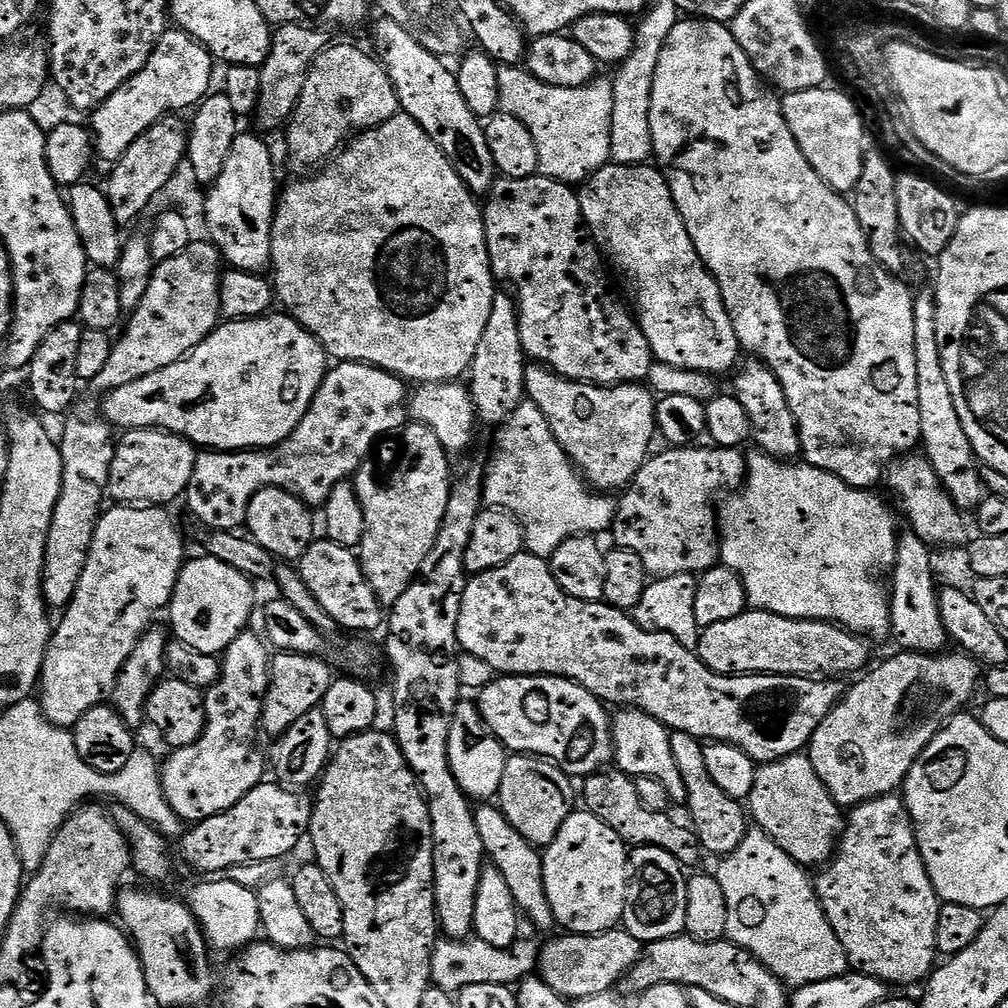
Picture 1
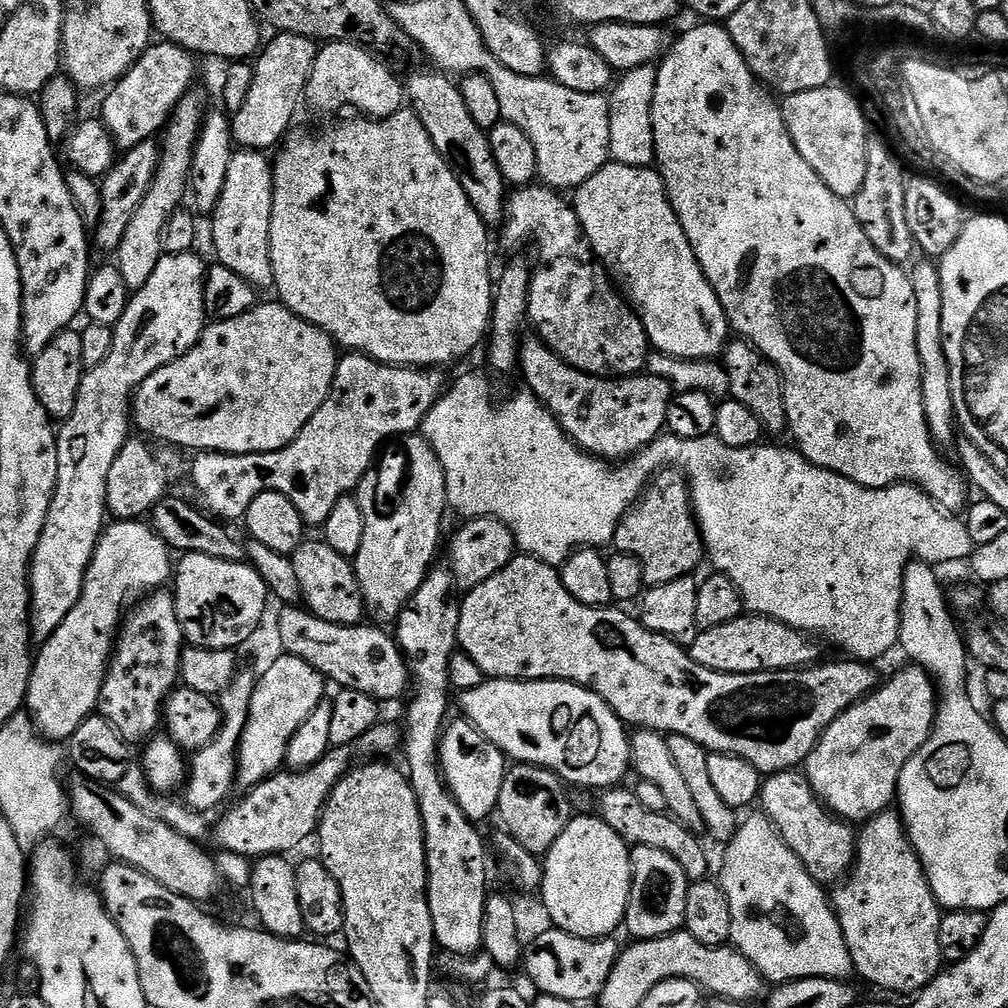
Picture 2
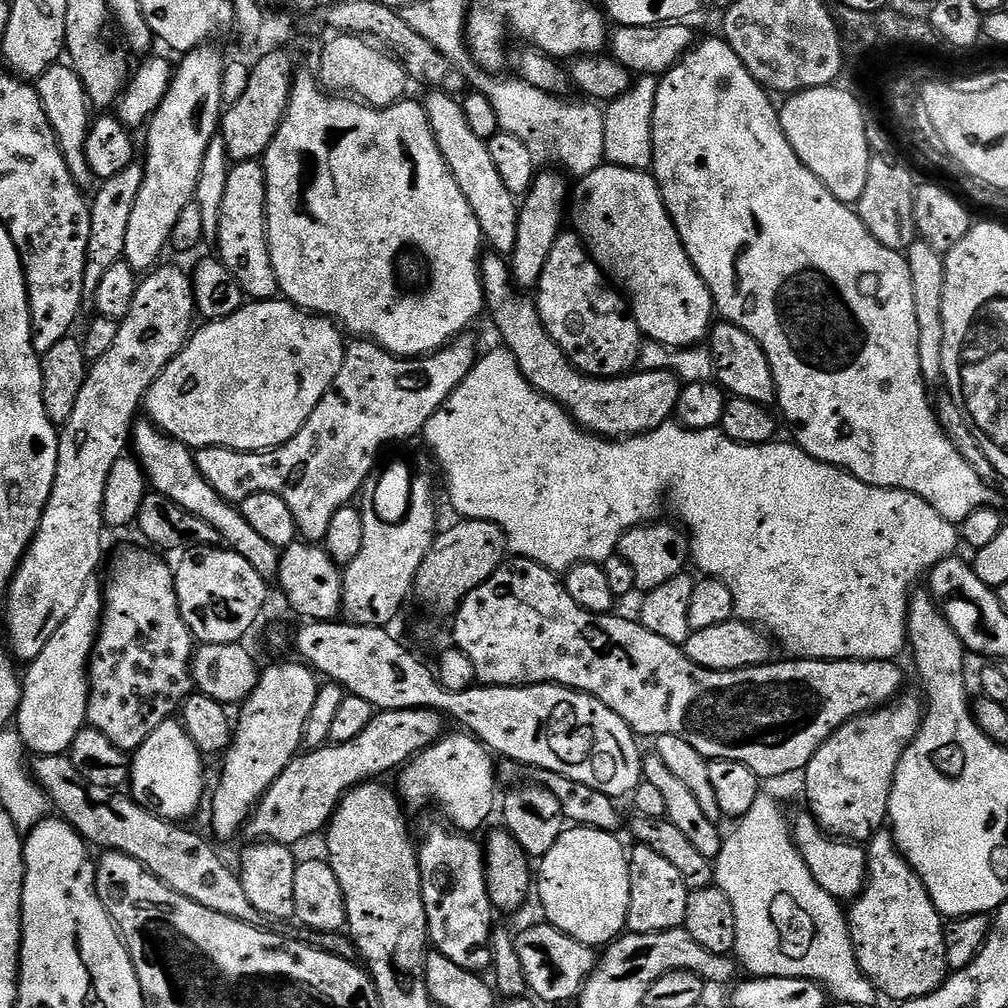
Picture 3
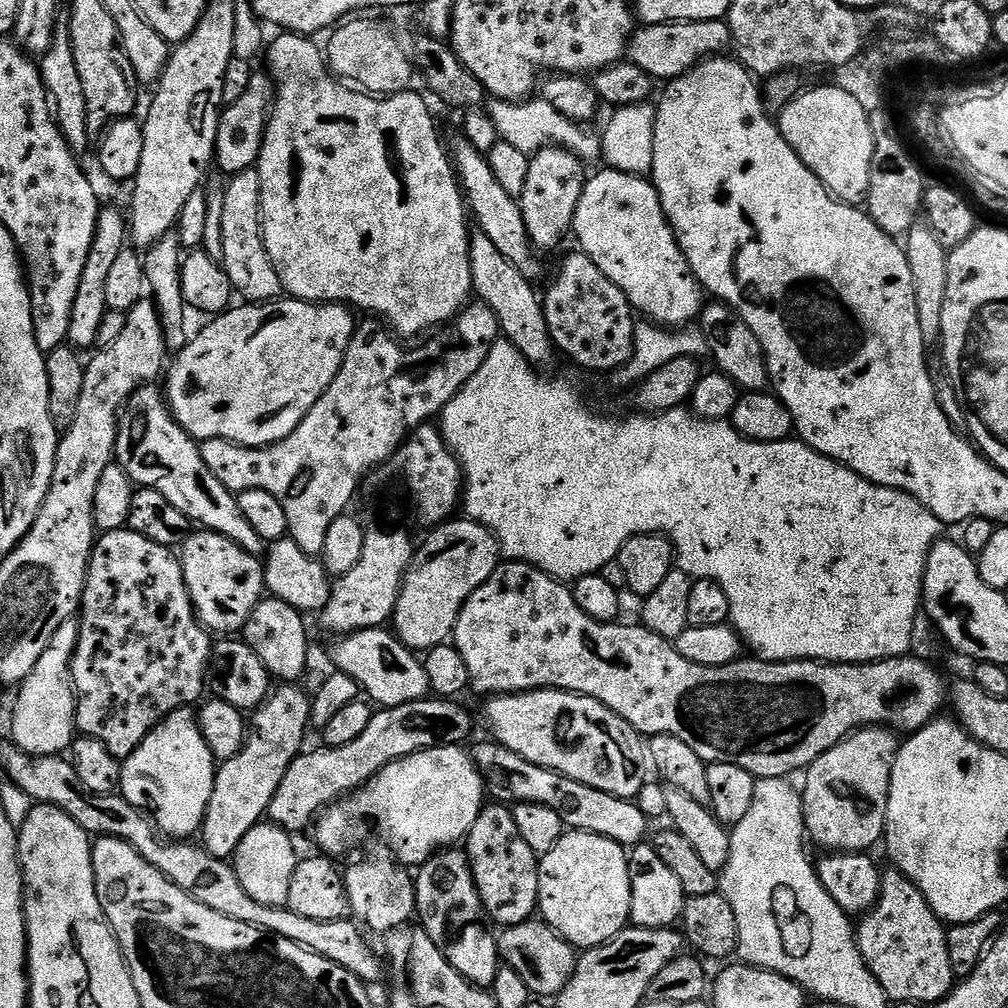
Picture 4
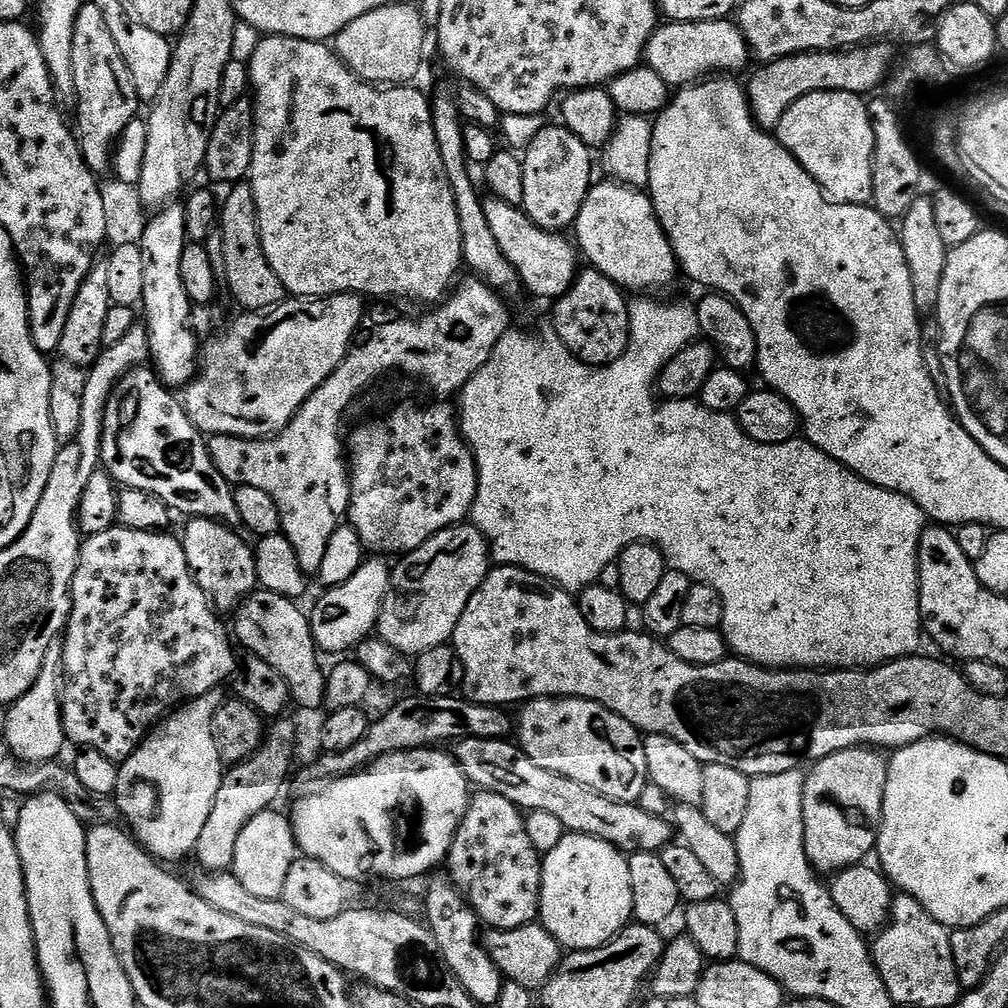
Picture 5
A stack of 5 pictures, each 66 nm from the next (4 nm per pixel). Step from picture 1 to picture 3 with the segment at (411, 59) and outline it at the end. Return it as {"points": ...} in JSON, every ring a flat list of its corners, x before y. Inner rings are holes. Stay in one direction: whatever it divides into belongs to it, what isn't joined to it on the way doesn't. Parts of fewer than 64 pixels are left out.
{"points":[[439,90,429,91,427,95,428,100,423,101,423,106,430,118,438,150,442,150,442,158,446,158,450,166,458,182,458,190,462,190,462,198,470,202,470,210,474,210,474,218,478,218,481,237,491,251,501,254,511,253,512,247,516,244,518,204,510,194,510,190,502,186,502,177,498,175,498,170,490,158,487,140,478,138,478,134,470,130,470,122,466,122,463,103,457,97]]}

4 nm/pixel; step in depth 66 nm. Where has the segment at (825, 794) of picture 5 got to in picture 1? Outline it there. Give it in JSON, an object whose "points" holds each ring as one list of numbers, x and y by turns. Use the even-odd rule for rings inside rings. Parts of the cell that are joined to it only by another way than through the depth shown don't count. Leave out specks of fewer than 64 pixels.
{"points":[[900,650,889,660,884,660,876,669,865,671,853,688,849,687,832,707,830,714,814,730,806,755,818,770,818,778,830,790,834,802,841,809,851,810,868,800,893,795,903,785,914,762,930,746,930,742,954,716,961,715,972,700,982,680,982,668,971,656,948,650,943,654,909,652]]}

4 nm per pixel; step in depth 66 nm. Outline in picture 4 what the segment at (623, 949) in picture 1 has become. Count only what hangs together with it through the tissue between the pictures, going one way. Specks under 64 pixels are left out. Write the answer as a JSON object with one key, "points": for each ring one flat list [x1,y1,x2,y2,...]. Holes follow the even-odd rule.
{"points":[[533,918,521,924,507,925,501,932,504,933,496,936,496,949,500,952,500,959,507,967,517,972,522,982,526,982,533,997,559,996,576,969,577,949,540,918]]}

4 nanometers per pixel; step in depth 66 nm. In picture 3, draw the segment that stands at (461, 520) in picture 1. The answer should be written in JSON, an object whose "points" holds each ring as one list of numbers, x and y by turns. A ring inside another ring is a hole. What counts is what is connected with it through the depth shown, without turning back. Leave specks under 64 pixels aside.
{"points":[[447,823,436,824,424,836,424,845,421,843,418,848,420,857,420,878,422,880,422,902,426,908,426,922,428,923,428,939,431,947,435,951,440,952,446,958,450,958,450,962,455,962,457,966,462,966,462,970,467,972,487,973,492,966,492,934,494,931,494,923,492,924,492,916,494,917,494,909,490,898,488,897,488,883,484,874,484,851,481,845,475,844,475,839,469,838,465,833,449,826]]}

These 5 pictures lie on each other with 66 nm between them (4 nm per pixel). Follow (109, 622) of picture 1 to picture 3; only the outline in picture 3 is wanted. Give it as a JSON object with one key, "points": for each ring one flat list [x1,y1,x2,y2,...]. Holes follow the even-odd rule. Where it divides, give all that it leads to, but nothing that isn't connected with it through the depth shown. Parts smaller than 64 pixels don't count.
{"points":[[90,586,82,594,82,598,78,598,78,606,74,606,74,611,67,616,66,622,62,622,62,626,58,626,58,630,54,630,54,638,50,638,50,642,46,642,42,654,38,654,38,658,34,658,27,665,28,673,23,673,22,687,20,689,20,705,14,717,15,731,20,733,20,737,24,740,24,747,29,753,36,756,62,756,71,749,72,743,76,735,86,727,88,718,88,662,92,658,92,647,96,644,96,637,100,634,100,617,104,615,104,598,101,589,96,586]]}

